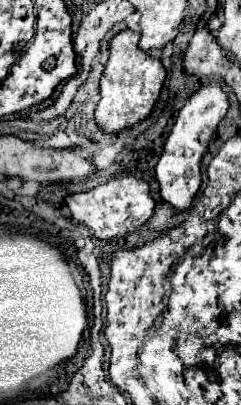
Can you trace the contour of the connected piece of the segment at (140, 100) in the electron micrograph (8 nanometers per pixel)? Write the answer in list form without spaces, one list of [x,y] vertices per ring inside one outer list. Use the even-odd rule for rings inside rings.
[[[131,29],[115,35],[109,51],[111,55],[101,77],[101,101],[95,109],[95,121],[101,131],[115,135],[141,123],[151,115],[155,103],[159,101],[167,71],[159,59],[153,59],[139,49],[139,33],[133,33]]]

